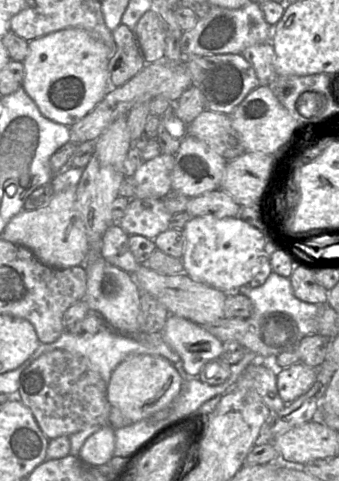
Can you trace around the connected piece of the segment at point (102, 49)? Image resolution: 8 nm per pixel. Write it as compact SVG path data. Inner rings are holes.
M84 29L52 32L28 41L21 86L44 117L70 127L91 112L109 92L111 57L111 48Z

